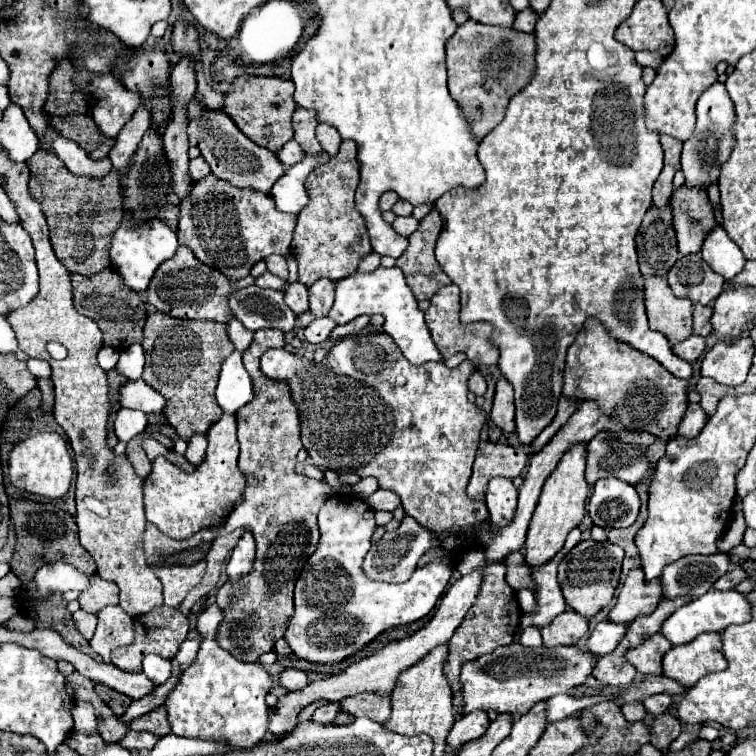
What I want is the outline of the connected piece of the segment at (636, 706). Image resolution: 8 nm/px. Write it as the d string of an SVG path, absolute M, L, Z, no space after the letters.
M632 702L632 704L624 704L622 706L622 714L628 722L638 722L638 720L644 720L646 716L646 710L642 706L642 702Z

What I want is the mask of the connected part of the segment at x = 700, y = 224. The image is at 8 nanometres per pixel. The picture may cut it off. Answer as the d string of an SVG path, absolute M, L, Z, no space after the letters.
M680 186L678 190L672 192L670 208L678 250L682 254L700 252L706 236L718 226L706 190L696 186L694 188Z

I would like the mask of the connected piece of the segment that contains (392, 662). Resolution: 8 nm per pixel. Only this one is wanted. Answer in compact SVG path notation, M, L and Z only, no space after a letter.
M474 568L470 574L462 576L460 580L456 580L448 590L446 594L442 596L438 608L434 610L434 616L432 620L420 628L418 632L414 632L412 636L404 638L404 640L396 640L396 642L390 642L386 644L384 648L380 648L378 652L374 652L372 656L368 658L362 658L354 664L350 664L344 672L336 674L336 676L330 676L326 680L316 680L316 682L310 682L306 688L302 690L294 690L294 692L288 692L284 698L278 700L278 704L270 710L270 732L276 732L276 734L284 734L284 732L290 732L294 726L296 726L296 716L300 714L302 708L306 708L308 704L316 702L316 700L328 700L328 702L338 702L346 696L356 696L360 692L376 692L376 694L390 694L394 684L396 684L396 678L402 670L406 670L408 666L416 664L424 654L428 654L432 648L440 646L440 644L446 644L454 630L460 626L462 618L466 616L466 612L470 610L470 606L474 604L478 592L480 592L480 584L482 584L482 568Z

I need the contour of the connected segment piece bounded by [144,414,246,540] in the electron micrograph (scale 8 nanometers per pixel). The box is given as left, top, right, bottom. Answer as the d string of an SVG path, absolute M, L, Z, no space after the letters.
M222 414L222 418L208 430L206 438L206 458L192 474L186 474L184 470L178 470L178 466L174 466L172 462L160 458L152 462L152 474L144 480L144 502L148 522L152 522L160 532L176 540L190 538L192 534L204 528L222 526L246 488L246 478L236 464L236 416Z

